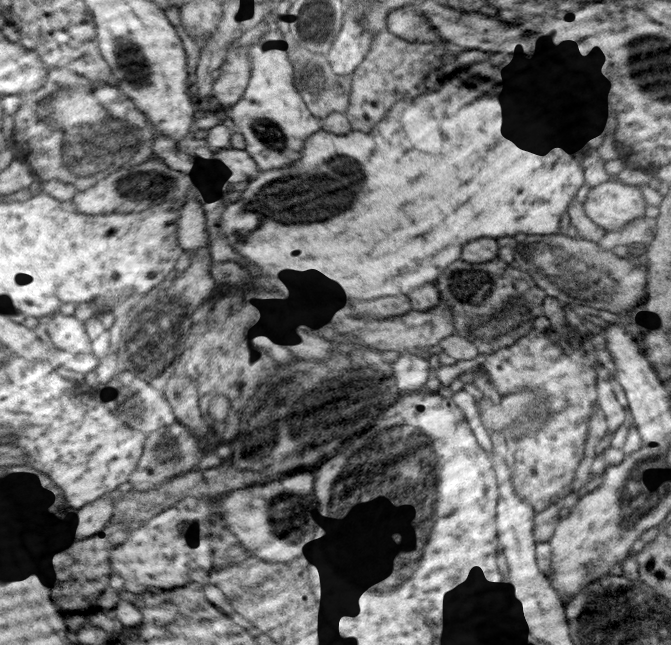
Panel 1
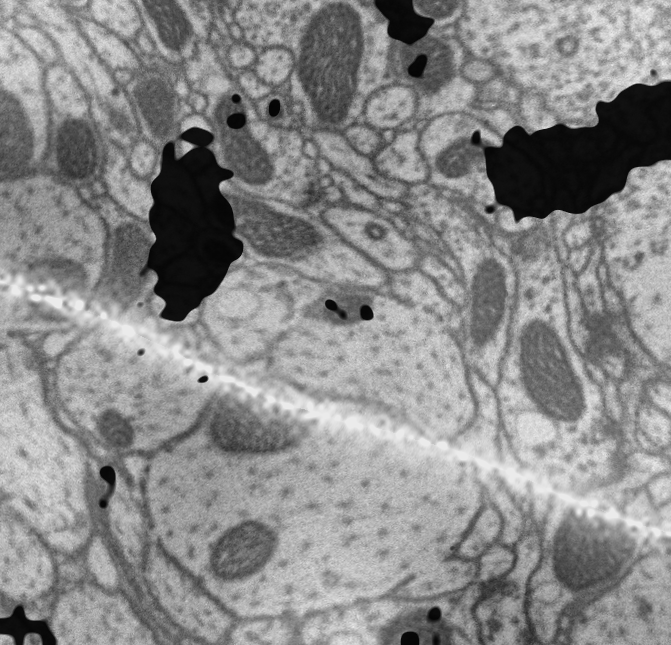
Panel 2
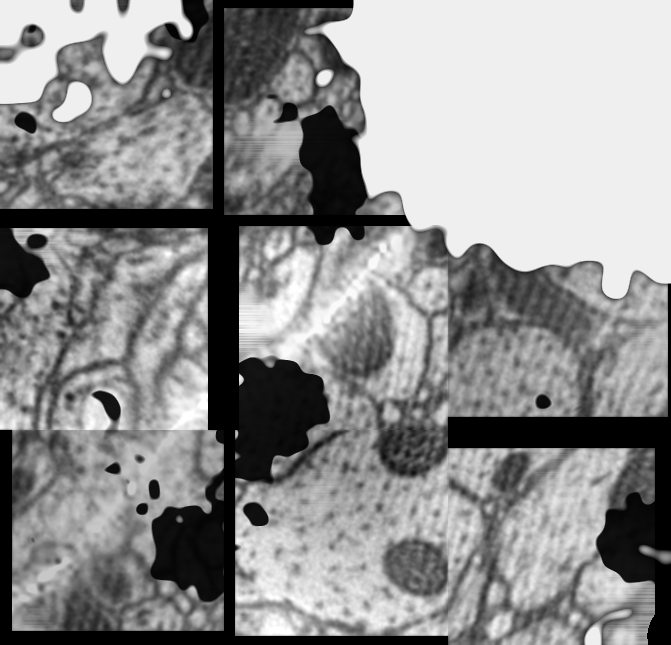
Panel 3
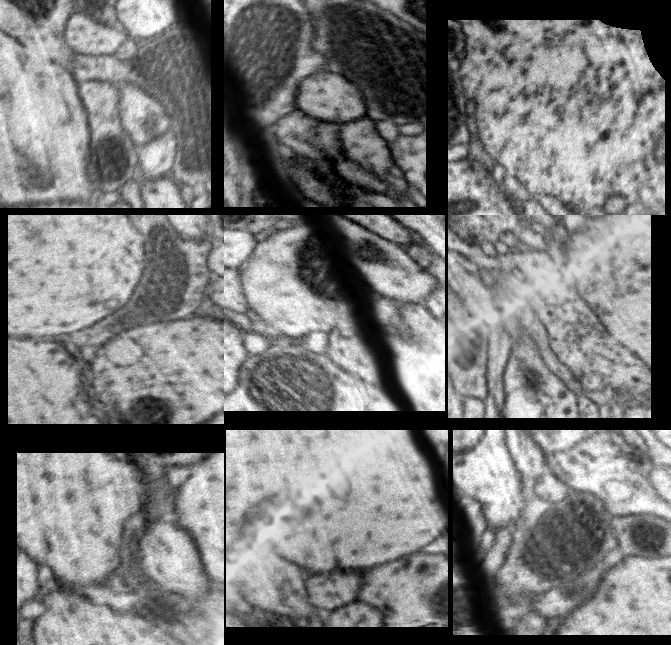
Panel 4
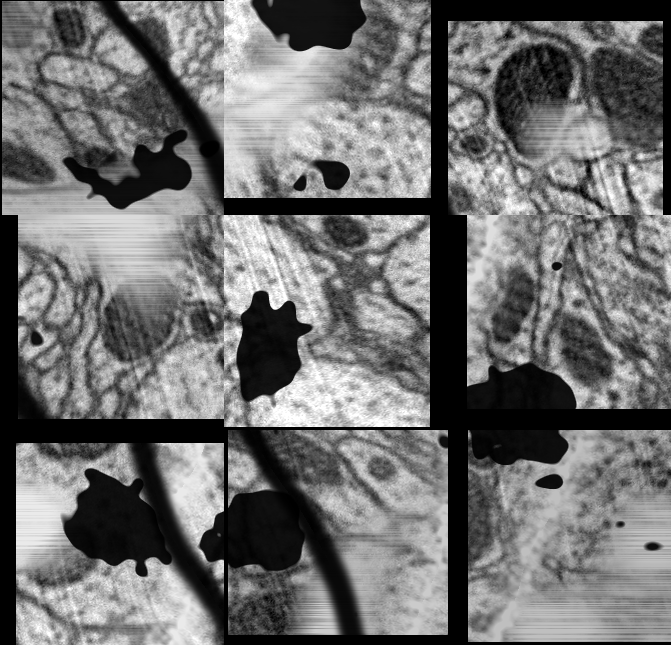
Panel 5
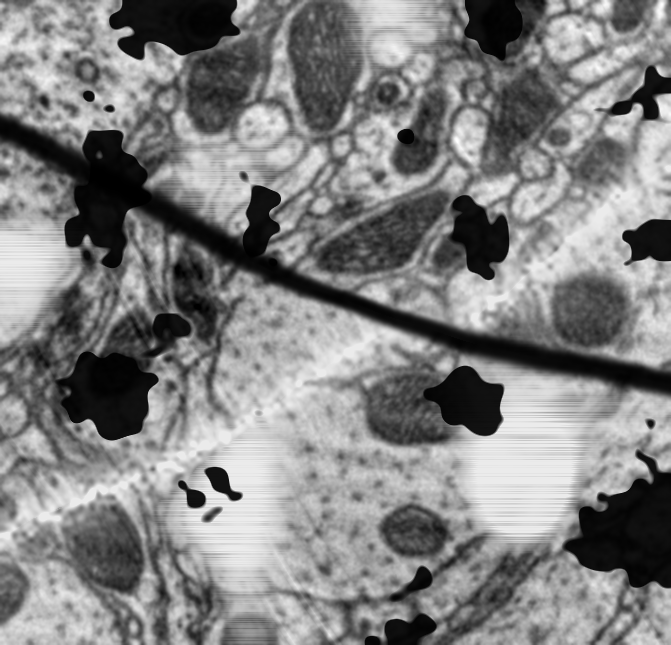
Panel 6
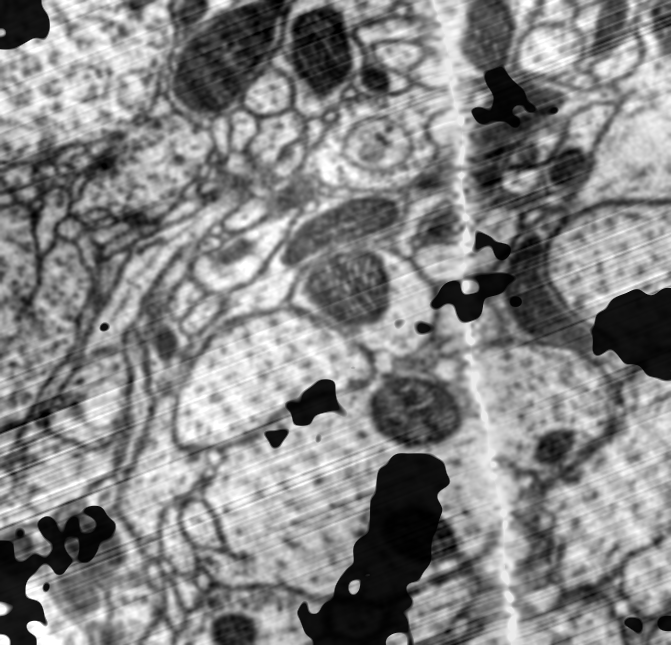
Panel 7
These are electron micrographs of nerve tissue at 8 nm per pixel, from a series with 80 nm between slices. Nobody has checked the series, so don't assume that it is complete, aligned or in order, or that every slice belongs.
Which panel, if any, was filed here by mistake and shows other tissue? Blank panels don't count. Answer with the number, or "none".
1

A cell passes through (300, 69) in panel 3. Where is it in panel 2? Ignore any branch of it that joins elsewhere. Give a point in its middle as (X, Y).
(389, 109)

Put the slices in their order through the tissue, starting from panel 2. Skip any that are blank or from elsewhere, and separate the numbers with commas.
2, 6, 5, 4, 7, 3

